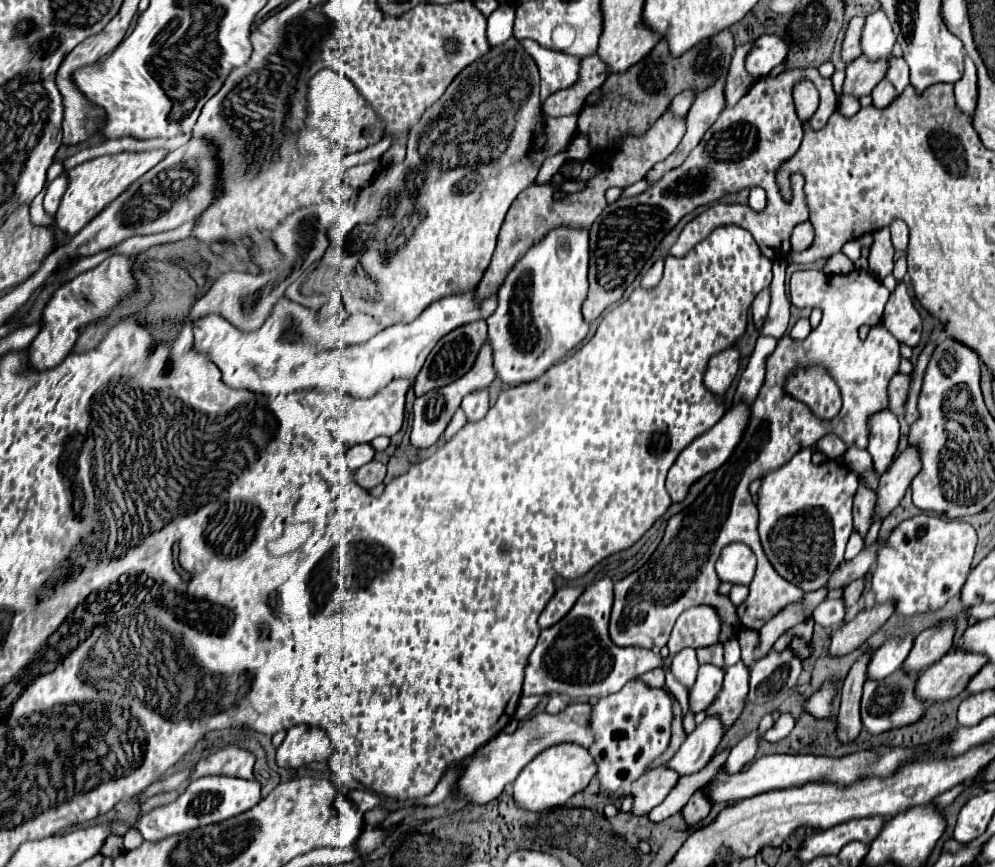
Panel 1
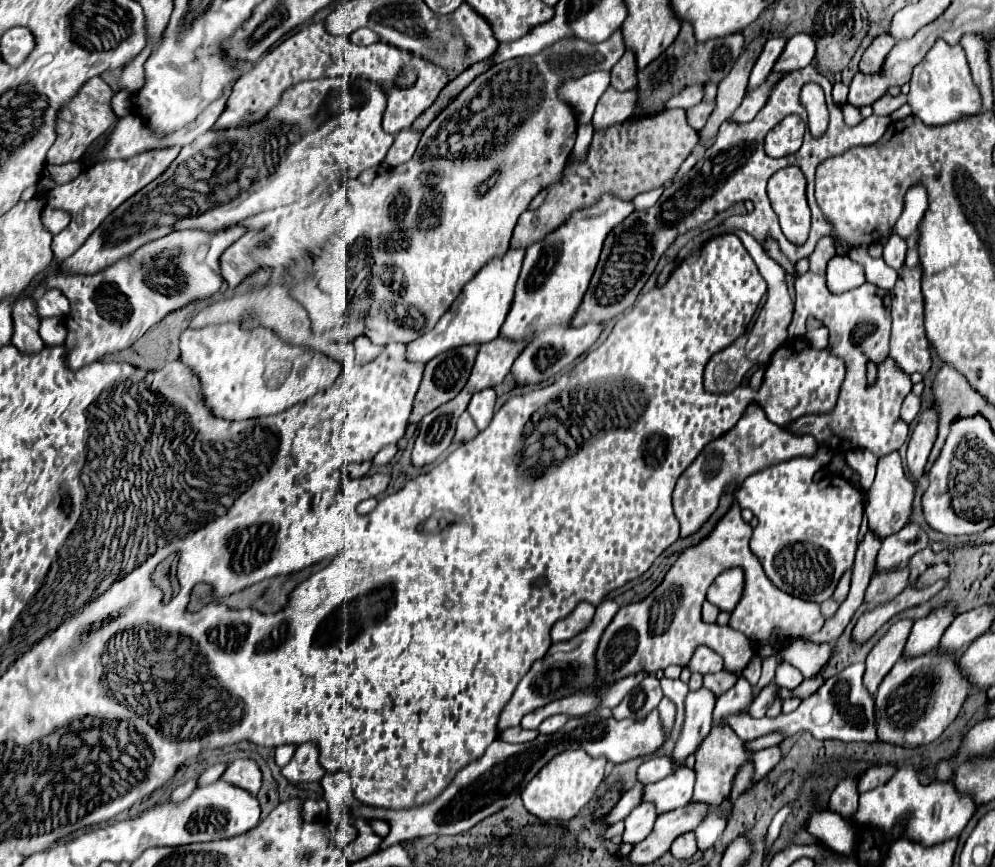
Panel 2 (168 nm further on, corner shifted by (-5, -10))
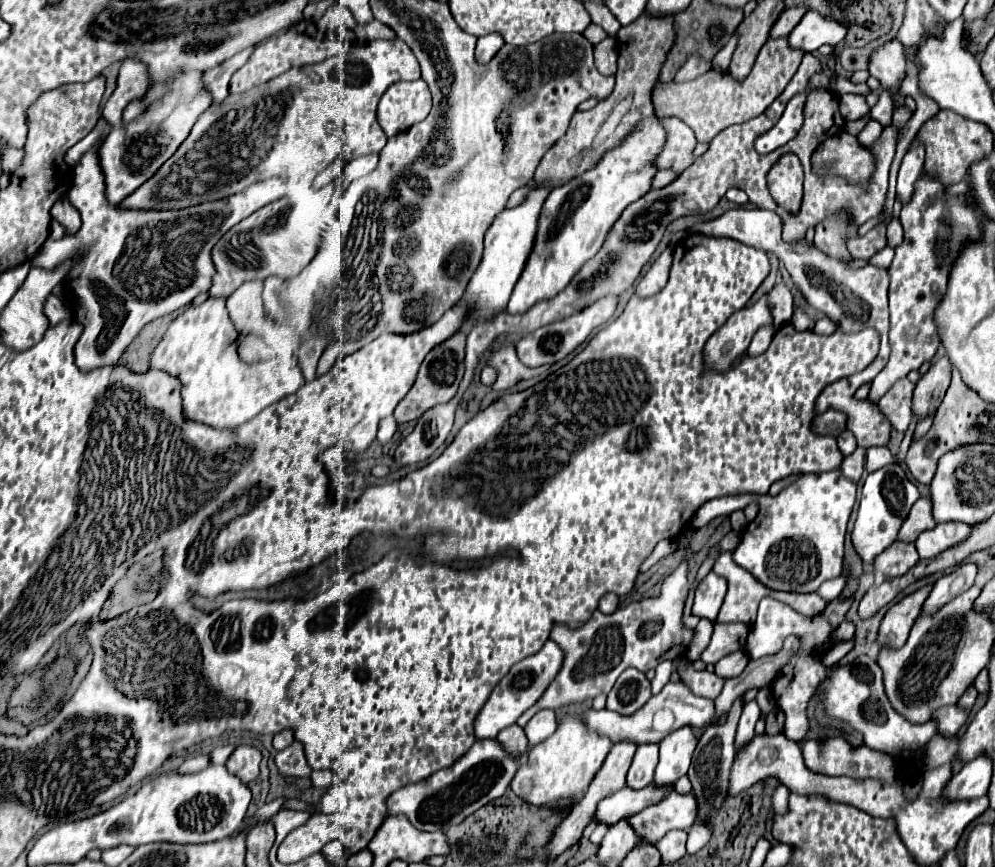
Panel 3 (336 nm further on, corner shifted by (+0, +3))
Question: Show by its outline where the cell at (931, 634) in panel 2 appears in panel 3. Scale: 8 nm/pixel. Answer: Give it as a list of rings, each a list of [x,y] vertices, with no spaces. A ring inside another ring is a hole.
[[[962,563],[956,571],[940,577],[934,583],[928,599],[922,605],[922,615],[934,615],[948,601],[952,601],[960,593],[968,591],[974,585],[974,577],[976,577],[976,565],[974,563]]]

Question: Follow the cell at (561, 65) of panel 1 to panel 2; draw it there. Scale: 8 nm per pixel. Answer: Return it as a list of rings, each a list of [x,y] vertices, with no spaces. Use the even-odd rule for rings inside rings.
[[[593,72],[579,80],[567,80],[561,86],[561,94],[565,102],[573,106],[579,122],[583,122],[583,111],[590,111],[590,116],[593,116],[597,100],[601,98],[609,82],[611,82],[609,72]]]

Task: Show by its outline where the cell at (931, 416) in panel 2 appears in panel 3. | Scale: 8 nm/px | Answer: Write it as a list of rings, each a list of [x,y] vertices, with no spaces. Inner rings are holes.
[[[942,357],[916,383],[916,389],[912,395],[912,413],[916,421],[922,421],[936,413],[948,385],[950,385],[950,361]]]

